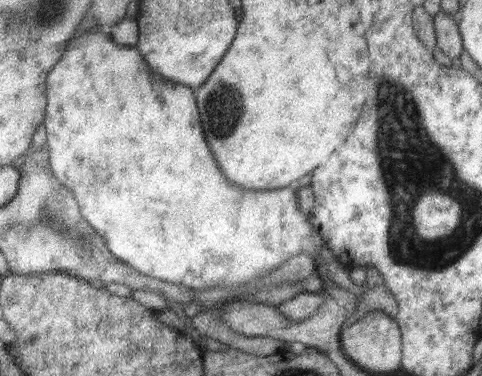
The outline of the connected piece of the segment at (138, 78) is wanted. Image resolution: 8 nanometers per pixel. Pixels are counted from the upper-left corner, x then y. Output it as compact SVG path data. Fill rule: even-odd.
M87 32L83 36L75 38L70 43L66 56L62 58L60 66L52 69L48 77L48 94L50 96L47 121L44 124L45 136L49 139L52 150L52 166L59 180L66 186L70 186L78 200L84 216L90 220L92 226L99 230L107 239L110 250L120 260L139 270L142 274L162 279L174 284L186 285L193 289L213 289L222 293L225 288L238 288L242 285L258 279L262 273L274 271L280 265L294 259L294 257L310 253L319 254L319 246L313 241L314 224L310 222L312 216L304 212L300 204L299 187L280 188L276 190L248 190L244 186L238 186L232 182L223 168L218 166L218 160L212 152L212 146L208 142L208 135L202 124L200 116L200 104L196 98L195 89L191 86L179 83L154 70L148 63L139 46L124 45L118 43L111 35L104 32Z

